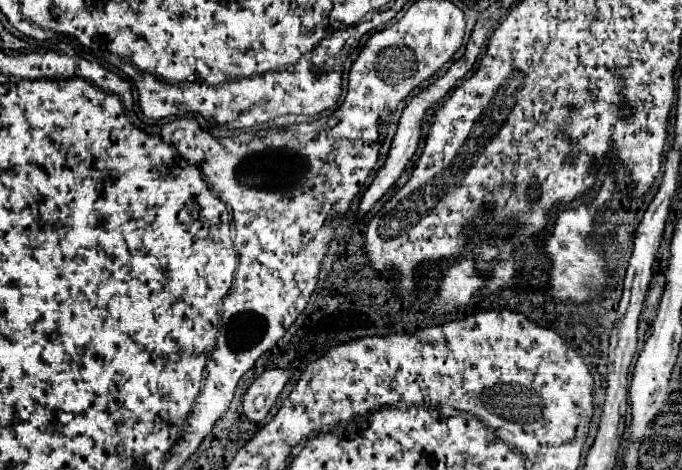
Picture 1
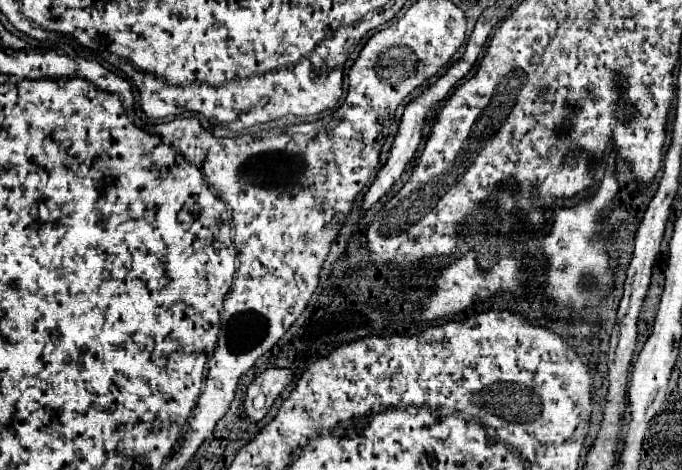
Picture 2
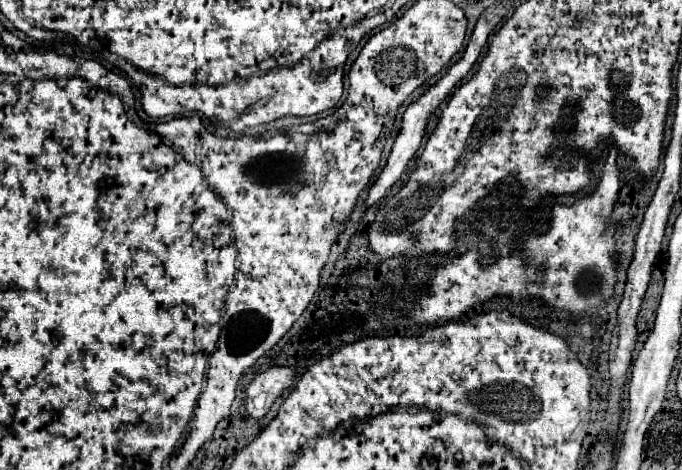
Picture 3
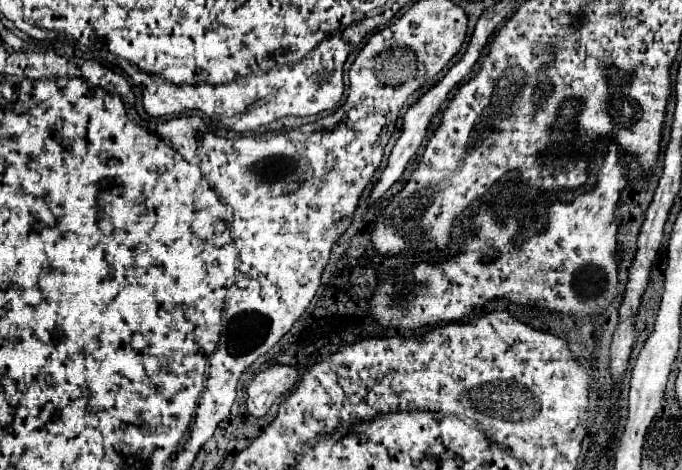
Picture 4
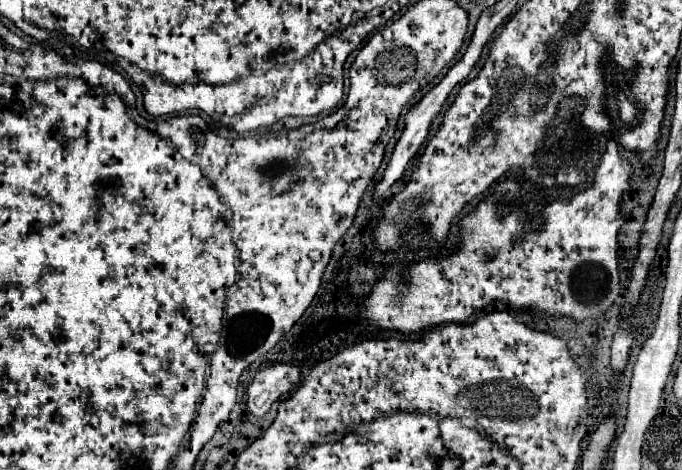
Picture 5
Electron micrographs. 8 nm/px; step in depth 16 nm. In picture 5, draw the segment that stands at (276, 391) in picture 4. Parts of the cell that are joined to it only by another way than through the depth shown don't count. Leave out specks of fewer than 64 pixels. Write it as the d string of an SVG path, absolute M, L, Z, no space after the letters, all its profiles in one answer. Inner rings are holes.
M274 364L258 372L248 386L248 410L254 416L264 416L274 402L294 392L302 382L302 372L292 364Z

